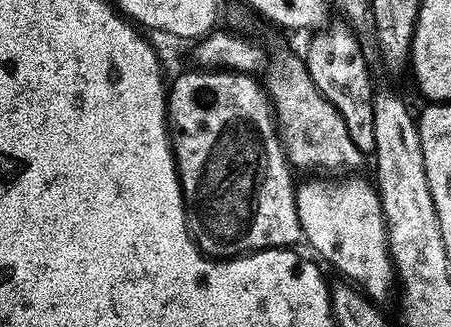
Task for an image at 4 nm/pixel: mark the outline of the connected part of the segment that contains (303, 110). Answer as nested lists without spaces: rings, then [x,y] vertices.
[[[301,55],[275,59],[265,73],[264,87],[274,106],[286,157],[295,169],[315,168],[318,174],[361,173],[358,171],[362,168],[364,153],[352,142],[352,134],[348,134],[348,126],[344,126],[344,118],[340,118],[336,106],[332,106],[332,102],[320,94],[316,82],[312,82],[312,74]]]

